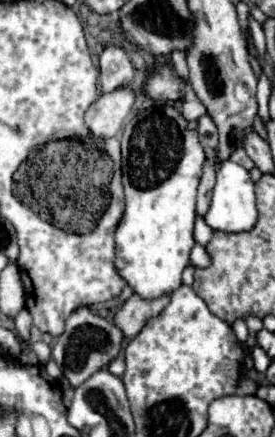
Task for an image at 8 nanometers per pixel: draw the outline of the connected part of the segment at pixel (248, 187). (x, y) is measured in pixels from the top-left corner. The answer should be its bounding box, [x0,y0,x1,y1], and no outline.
[204,161,258,233]

